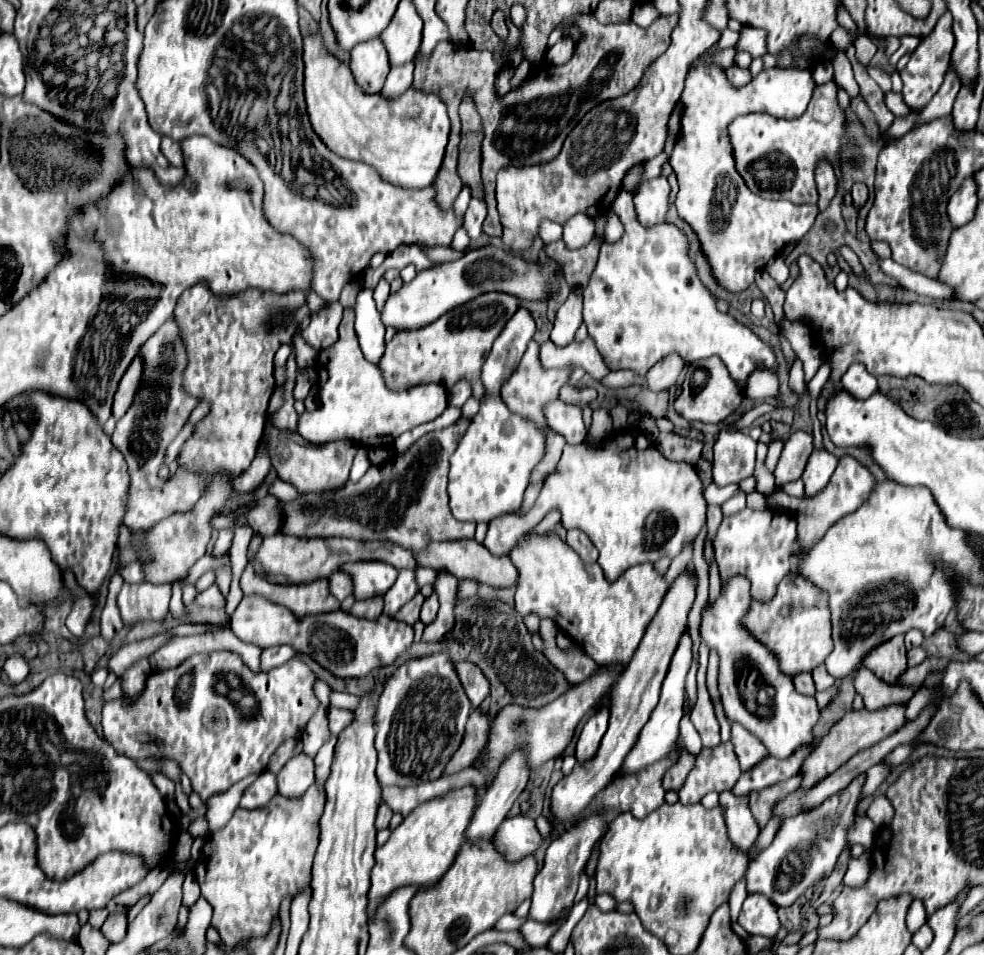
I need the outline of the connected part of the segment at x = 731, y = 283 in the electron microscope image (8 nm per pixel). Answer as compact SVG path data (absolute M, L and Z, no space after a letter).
M701 63L687 75L681 97L685 103L681 137L669 159L679 179L675 207L699 235L713 275L729 291L747 289L757 269L763 269L789 241L799 241L811 229L819 209L793 205L791 201L769 201L751 193L743 177L735 171L727 127L735 117L757 111L785 119L799 117L807 109L813 89L815 81L809 71L763 69L753 81L737 89L728 85L725 69L711 63Z

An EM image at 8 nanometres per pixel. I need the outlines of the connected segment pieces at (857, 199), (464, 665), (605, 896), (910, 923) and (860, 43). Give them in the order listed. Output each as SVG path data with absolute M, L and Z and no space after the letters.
M855 183L855 185L853 185L853 191L851 191L851 197L853 197L853 205L855 205L855 207L865 205L865 201L867 201L867 197L869 197L867 185L865 185L865 183Z
M459 661L455 663L455 671L463 683L463 689L473 705L473 709L477 709L481 705L481 701L489 695L489 681L483 675L483 671L471 663L471 661Z
M601 893L595 897L595 905L601 909L601 911L613 911L617 907L617 901L613 895L609 893Z
M913 901L911 907L909 907L909 911L907 911L907 929L909 931L917 931L925 921L927 921L927 915L925 915L923 903Z
M859 35L854 43L857 47L857 59L862 65L869 65L871 59L878 50L878 47L871 39L864 35Z

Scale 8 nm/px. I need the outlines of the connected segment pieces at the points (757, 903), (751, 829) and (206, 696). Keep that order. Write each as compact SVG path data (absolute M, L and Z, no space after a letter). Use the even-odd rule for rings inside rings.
M749 893L747 899L743 901L743 907L739 913L739 925L751 935L761 935L769 939L773 939L781 929L777 907L759 893Z
M721 793L721 803L727 807L727 829L731 841L741 849L747 851L755 839L757 839L760 828L755 823L753 815L747 815L747 797L737 797L727 793Z
M221 649L211 653L195 653L189 659L185 659L179 667L153 671L145 681L145 689L139 693L139 697L133 703L127 703L121 697L113 701L105 701L101 725L103 725L105 739L121 755L127 755L135 761L141 761L141 759L177 761L181 771L191 779L193 791L205 801L213 793L229 789L231 785L245 779L247 775L263 773L267 769L271 755L277 751L277 747L283 741L299 739L303 735L309 719L319 709L319 699L315 697L315 691L313 691L315 681L317 681L317 675L299 657L293 657L281 667L275 667L271 671L253 673L243 663L241 655L233 651ZM219 673L239 675L243 689L251 693L255 701L249 709L249 715L243 713L229 697L219 695L215 691Z

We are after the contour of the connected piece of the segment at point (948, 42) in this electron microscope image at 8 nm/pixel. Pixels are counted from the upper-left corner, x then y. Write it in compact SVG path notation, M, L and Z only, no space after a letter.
M947 11L935 25L935 29L927 35L921 37L921 43L917 45L917 49L911 53L911 59L907 63L907 67L901 71L901 79L903 79L903 99L911 109L923 109L931 97L937 93L939 85L943 83L944 76L948 70L948 65L955 45L955 35L951 29L951 13Z

